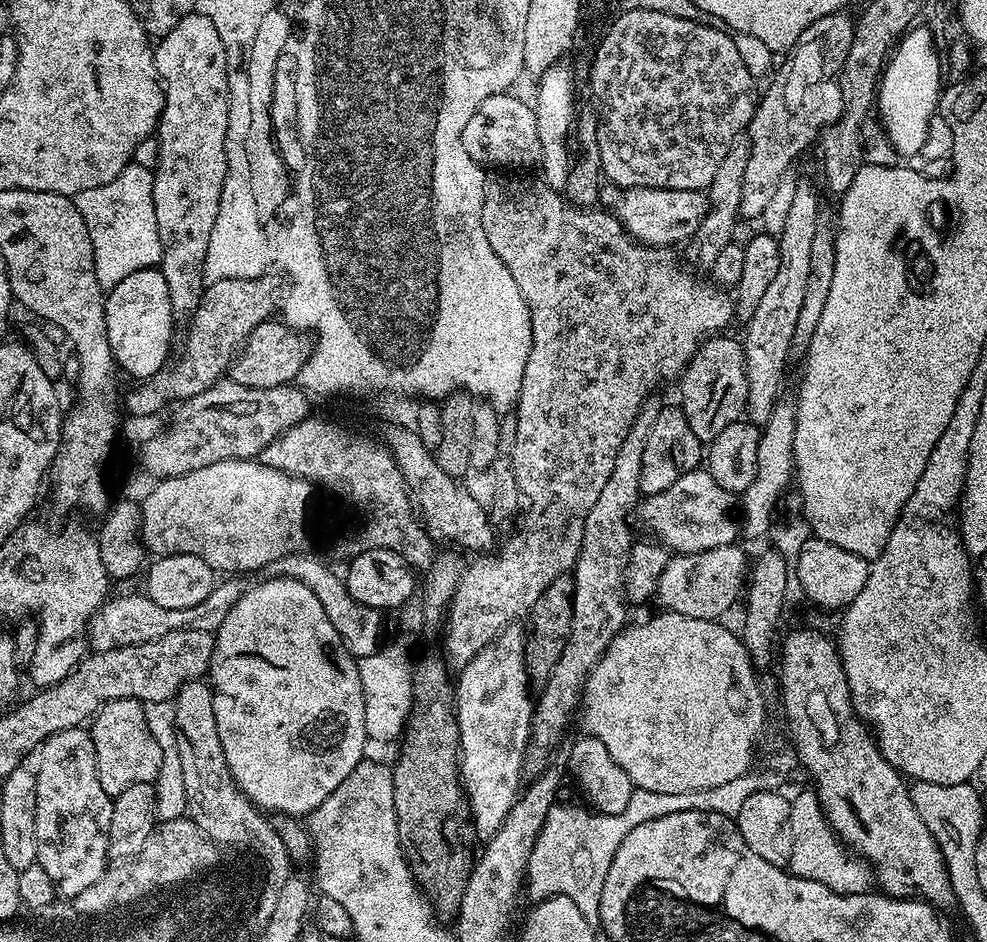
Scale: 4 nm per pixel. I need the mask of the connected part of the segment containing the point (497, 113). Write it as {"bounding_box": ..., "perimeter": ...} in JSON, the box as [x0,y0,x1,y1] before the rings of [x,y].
{"bounding_box":[462,92,542,170],"perimeter":[[[499,92],[474,110],[470,114],[470,120],[466,122],[466,130],[462,130],[462,142],[466,154],[474,158],[477,164],[505,164],[508,170],[524,170],[539,165],[542,146],[538,142],[538,122],[536,121],[536,109],[508,92]]]}

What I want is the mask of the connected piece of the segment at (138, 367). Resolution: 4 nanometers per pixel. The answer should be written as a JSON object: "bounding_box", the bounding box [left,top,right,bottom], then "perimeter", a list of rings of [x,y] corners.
{"bounding_box":[104,266,174,382],"perimeter":[[[145,266],[130,274],[130,278],[122,278],[122,282],[118,282],[107,293],[104,309],[106,334],[119,371],[129,372],[136,382],[147,382],[154,374],[165,371],[169,363],[168,347],[172,344],[174,321],[170,290],[159,267]]]}

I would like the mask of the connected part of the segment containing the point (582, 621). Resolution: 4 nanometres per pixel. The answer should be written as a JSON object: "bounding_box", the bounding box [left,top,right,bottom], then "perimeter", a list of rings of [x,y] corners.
{"bounding_box":[522,394,662,778],"perimeter":[[[656,394],[649,396],[640,407],[640,413],[630,426],[630,434],[626,434],[622,442],[622,450],[618,450],[618,458],[614,460],[614,471],[610,474],[606,487],[602,490],[602,494],[598,494],[598,502],[590,506],[590,514],[586,518],[586,530],[582,538],[582,550],[574,569],[576,582],[574,622],[570,626],[570,638],[566,642],[566,650],[562,650],[562,658],[558,658],[558,666],[554,666],[554,674],[550,674],[547,683],[539,689],[540,696],[538,692],[534,700],[522,767],[525,777],[535,778],[544,773],[548,761],[561,747],[560,739],[568,728],[568,707],[575,700],[577,703],[581,699],[588,675],[592,673],[612,639],[625,627],[626,600],[622,595],[622,589],[625,587],[625,572],[634,543],[632,528],[628,525],[628,516],[630,520],[642,496],[640,491],[642,453],[646,450],[646,438],[650,438],[650,430],[654,427],[654,421],[658,418],[662,407],[662,401],[658,396]]]}

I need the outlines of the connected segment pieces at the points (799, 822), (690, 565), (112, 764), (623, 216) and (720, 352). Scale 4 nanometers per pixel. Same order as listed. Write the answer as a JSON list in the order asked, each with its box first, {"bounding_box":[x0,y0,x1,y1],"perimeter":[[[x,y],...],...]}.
[{"bounding_box":[789,790,874,896],"perimeter":[[[808,790],[791,803],[793,854],[790,855],[789,867],[792,875],[818,882],[843,896],[869,891],[874,884],[873,869],[867,860],[849,851],[844,841],[829,826],[815,791]]]},{"bounding_box":[654,544,750,620],"perimeter":[[[727,544],[714,550],[676,554],[662,570],[654,596],[656,600],[660,599],[661,609],[677,612],[686,618],[716,620],[735,602],[736,595],[741,595],[749,568],[750,560],[748,562],[743,550],[736,544]]]},{"bounding_box":[90,701,164,798],"perimeter":[[[108,701],[95,713],[90,731],[94,742],[98,782],[102,782],[102,790],[106,790],[108,796],[114,798],[122,794],[122,790],[126,790],[126,786],[134,786],[134,782],[151,784],[156,781],[164,751],[146,726],[146,708],[141,701]]]},{"bounding_box":[614,188,710,249],"perimeter":[[[629,188],[614,207],[614,214],[637,244],[671,249],[672,244],[691,241],[702,218],[706,218],[710,201],[703,191],[669,188]]]},{"bounding_box":[678,334,748,442],"perimeter":[[[713,334],[697,347],[692,355],[692,360],[684,367],[684,371],[678,377],[680,384],[680,400],[678,406],[684,411],[686,422],[690,422],[690,430],[702,442],[711,442],[726,430],[726,426],[733,424],[735,420],[745,415],[748,407],[748,379],[746,378],[746,366],[744,365],[744,345],[729,334]]]}]

